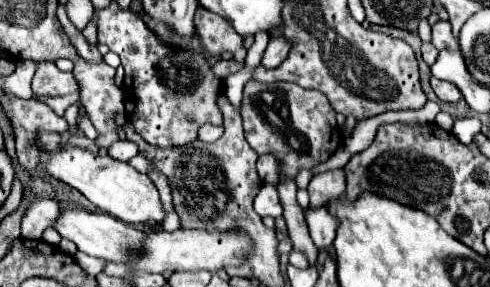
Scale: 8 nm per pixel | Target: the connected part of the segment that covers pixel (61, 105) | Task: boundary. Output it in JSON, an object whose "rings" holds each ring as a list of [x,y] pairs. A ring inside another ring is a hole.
{"rings":[[[74,93],[72,97],[36,97],[36,95],[32,95],[32,99],[40,101],[40,103],[46,103],[56,115],[62,117],[64,111],[66,111],[70,105],[74,105],[74,103],[80,101],[80,93]]]}

